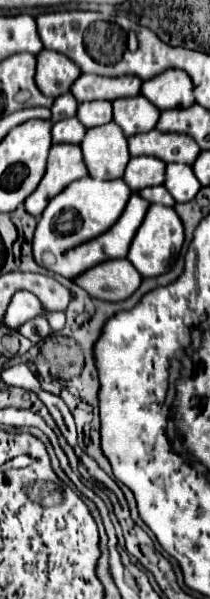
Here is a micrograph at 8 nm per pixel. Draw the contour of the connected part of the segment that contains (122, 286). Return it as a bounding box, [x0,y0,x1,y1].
[73,259,141,301]

